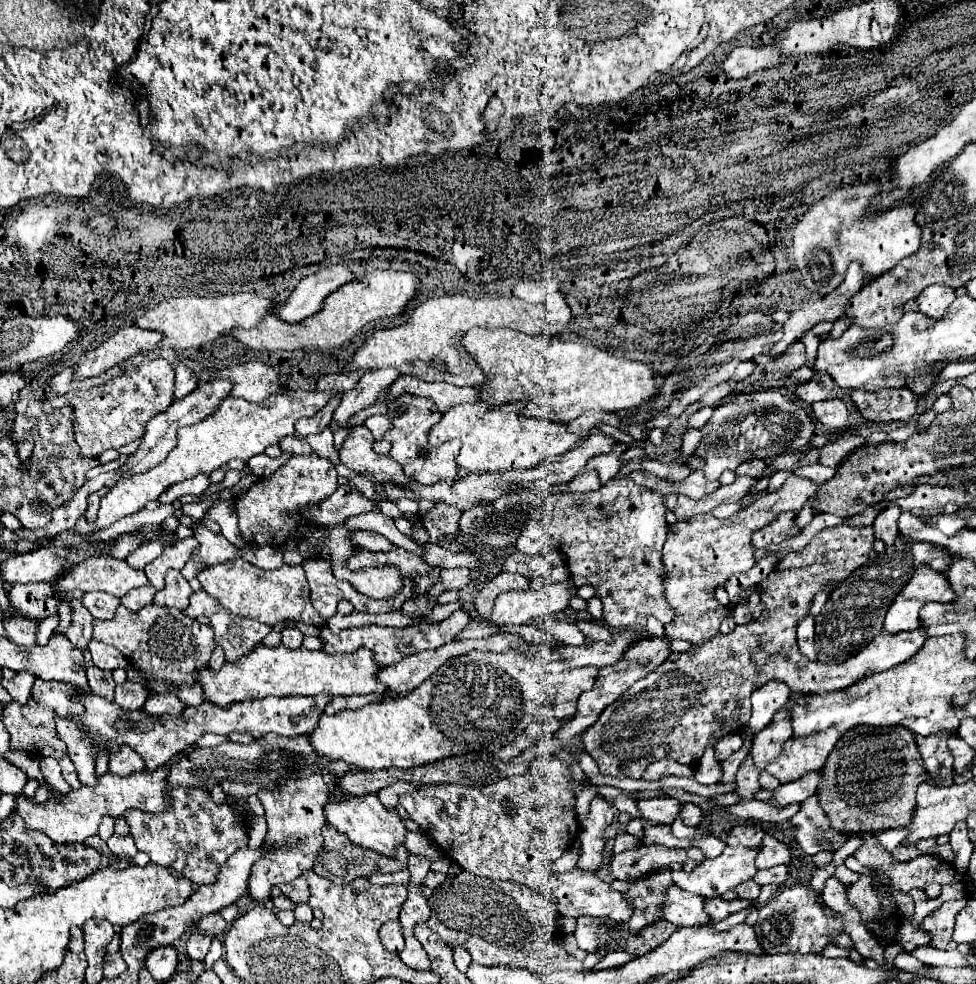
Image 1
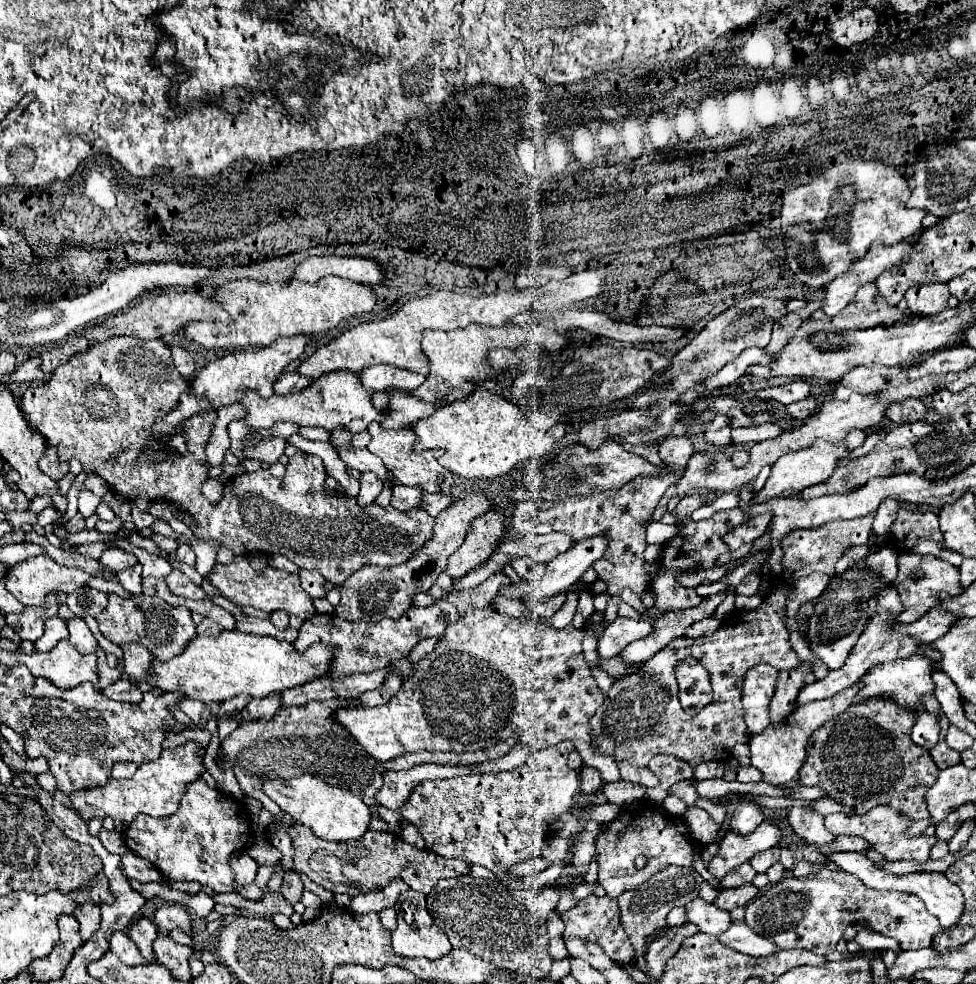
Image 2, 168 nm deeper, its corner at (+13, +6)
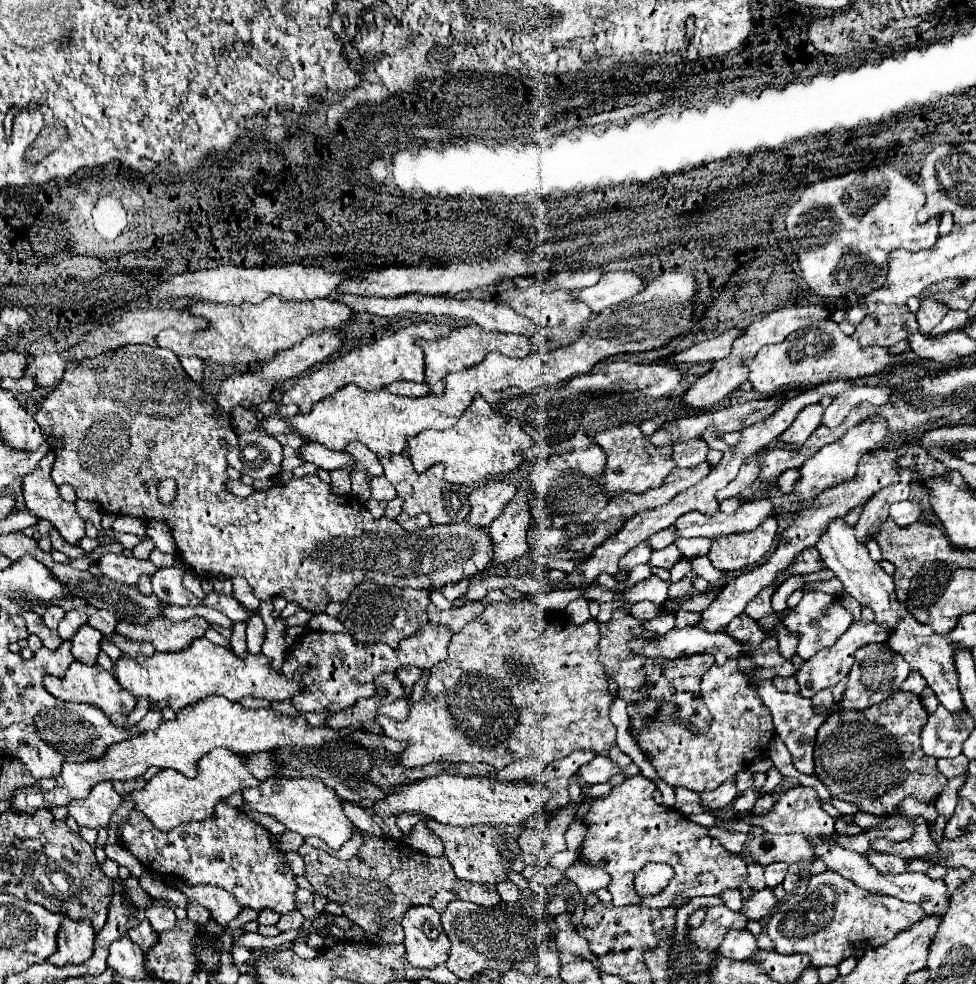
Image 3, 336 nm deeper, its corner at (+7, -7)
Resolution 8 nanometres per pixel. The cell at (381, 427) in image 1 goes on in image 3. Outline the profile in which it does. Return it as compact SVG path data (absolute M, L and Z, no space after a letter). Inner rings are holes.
M469 324L463 328L457 328L451 332L449 338L441 340L423 340L423 352L425 352L425 382L431 386L435 394L443 394L445 390L445 376L449 372L461 372L465 368L477 366L489 352L501 352L507 356L513 356L511 348L517 348L517 340L511 346L511 336L501 332L483 332L477 324Z

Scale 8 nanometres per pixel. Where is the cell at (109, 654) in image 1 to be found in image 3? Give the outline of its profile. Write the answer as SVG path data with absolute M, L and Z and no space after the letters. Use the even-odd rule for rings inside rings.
M87 624L81 626L77 630L77 634L73 636L73 656L75 656L75 660L79 660L79 662L83 662L87 666L95 664L97 656L101 652L101 648L99 648L101 638L103 636L95 628L91 628Z

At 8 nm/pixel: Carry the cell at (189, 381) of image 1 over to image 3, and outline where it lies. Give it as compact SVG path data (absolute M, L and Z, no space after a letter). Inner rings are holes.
M181 356L179 360L181 360L183 370L191 376L191 380L199 384L203 378L203 362L199 358L189 358L189 356Z

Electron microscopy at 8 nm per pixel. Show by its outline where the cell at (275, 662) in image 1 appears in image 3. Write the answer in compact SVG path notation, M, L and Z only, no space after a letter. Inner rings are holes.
M205 638L193 640L191 646L183 652L153 654L151 658L121 656L113 666L115 666L117 682L125 690L129 690L133 696L141 696L149 700L151 704L157 704L159 700L167 700L169 708L173 708L175 712L179 712L181 708L193 706L195 702L207 696L225 696L231 702L241 702L245 696L265 698L269 702L291 700L295 692L303 688L301 676L307 670L305 666L301 666L299 672L287 678L283 672L277 672L271 666L271 660L265 654L249 652L247 658L241 658L231 648L211 644Z

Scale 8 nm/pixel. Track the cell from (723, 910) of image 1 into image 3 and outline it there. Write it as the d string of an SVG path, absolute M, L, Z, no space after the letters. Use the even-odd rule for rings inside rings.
M763 888L743 900L743 908L739 910L739 914L743 914L747 920L761 920L769 916L775 910L775 906L777 906L777 898L769 888Z

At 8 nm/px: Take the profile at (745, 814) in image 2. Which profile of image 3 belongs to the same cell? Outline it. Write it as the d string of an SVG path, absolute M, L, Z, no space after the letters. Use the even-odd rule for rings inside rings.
M763 796L763 798L757 800L757 804L755 804L755 808L751 810L751 814L753 814L753 816L765 816L765 814L771 812L771 810L773 810L773 800L771 800L769 796Z

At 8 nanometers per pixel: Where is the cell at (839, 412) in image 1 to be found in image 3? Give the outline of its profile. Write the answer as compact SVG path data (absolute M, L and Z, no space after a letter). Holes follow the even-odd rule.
M809 404L809 406L805 406L797 414L797 418L793 420L793 424L781 434L781 440L789 442L789 444L799 444L801 446L815 432L815 428L821 424L823 412L825 412L825 408L821 404Z

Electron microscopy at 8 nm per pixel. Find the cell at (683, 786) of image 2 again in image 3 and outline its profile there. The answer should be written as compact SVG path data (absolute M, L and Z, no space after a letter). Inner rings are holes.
M731 778L727 782L723 782L715 790L705 790L701 794L701 806L707 808L707 810L723 810L723 808L727 808L733 802L735 796L737 796L735 778Z

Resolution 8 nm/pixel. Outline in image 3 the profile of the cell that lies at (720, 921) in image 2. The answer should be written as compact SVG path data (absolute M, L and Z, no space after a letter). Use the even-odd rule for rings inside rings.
M727 930L719 952L731 960L747 960L755 948L757 942L749 930Z

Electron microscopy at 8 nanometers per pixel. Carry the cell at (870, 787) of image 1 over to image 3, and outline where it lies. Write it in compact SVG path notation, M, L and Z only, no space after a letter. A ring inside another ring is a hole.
M895 692L887 700L859 712L833 712L819 728L815 742L815 776L829 788L831 798L855 804L861 812L873 816L891 816L903 798L913 796L923 804L933 804L943 792L943 774L935 766L935 758L923 754L919 732L927 724L927 712L921 698L909 692Z

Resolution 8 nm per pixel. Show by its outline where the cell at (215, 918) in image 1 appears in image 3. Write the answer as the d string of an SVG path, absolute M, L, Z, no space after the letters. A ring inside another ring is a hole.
M157 904L153 908L147 908L147 920L149 920L149 924L155 932L171 930L177 922L175 908L173 906L161 906L161 904Z

